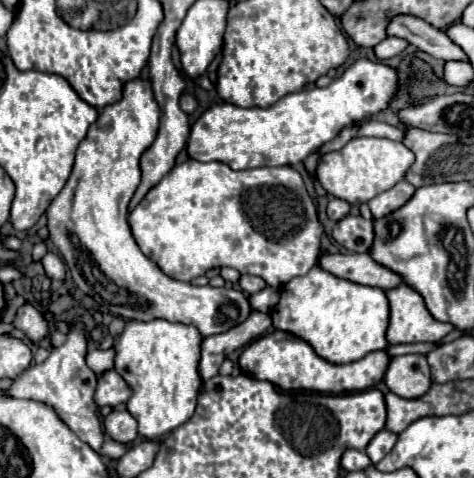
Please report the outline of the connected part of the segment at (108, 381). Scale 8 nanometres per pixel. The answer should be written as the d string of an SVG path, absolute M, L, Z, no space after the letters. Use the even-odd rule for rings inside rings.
M108 370L98 378L98 388L96 388L94 400L100 408L124 404L124 402L128 402L130 396L132 396L132 390L128 390L128 382L124 382L124 378L120 378L120 374L116 374L116 370Z

